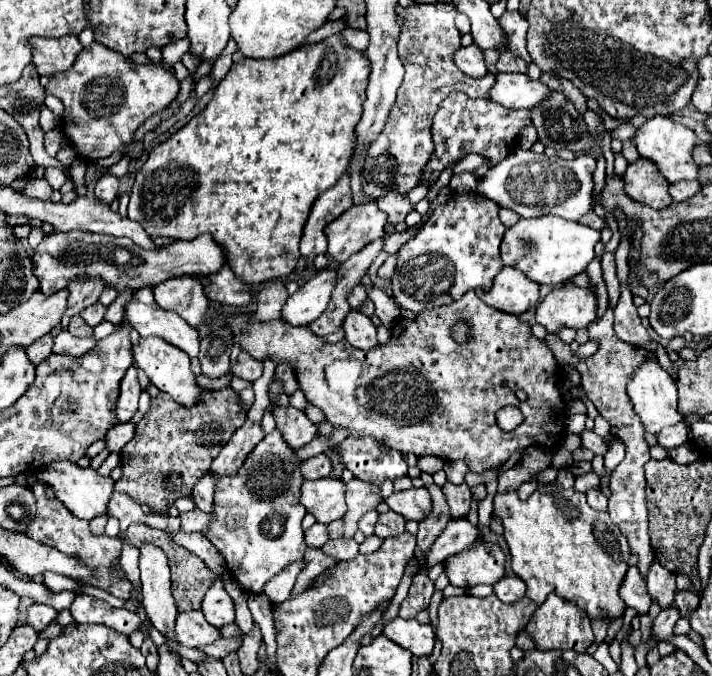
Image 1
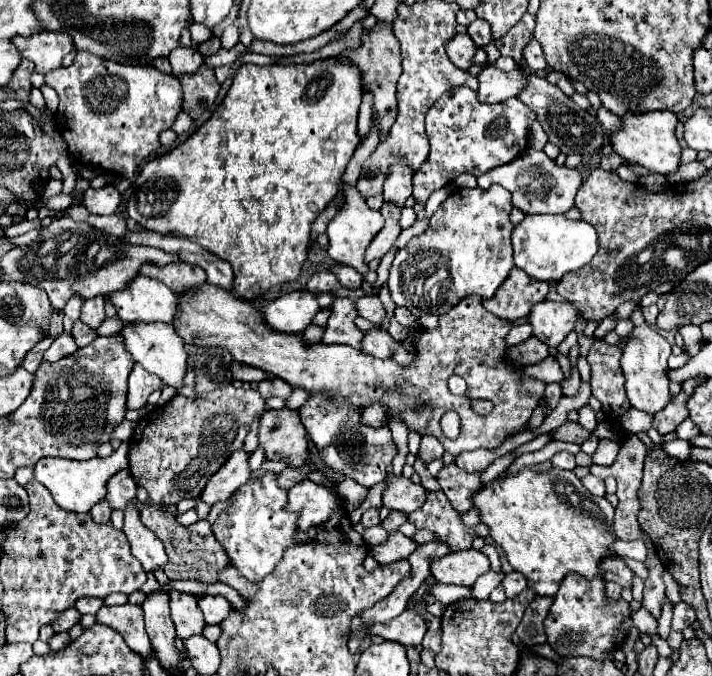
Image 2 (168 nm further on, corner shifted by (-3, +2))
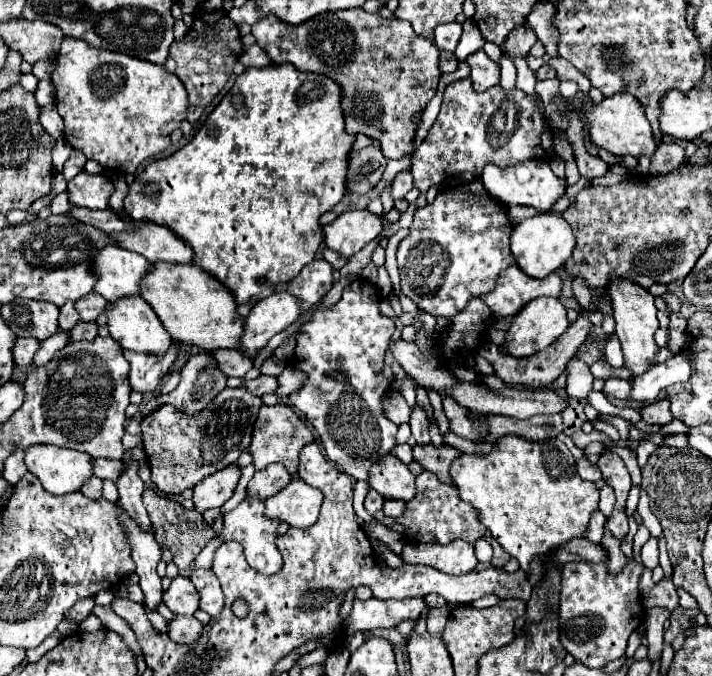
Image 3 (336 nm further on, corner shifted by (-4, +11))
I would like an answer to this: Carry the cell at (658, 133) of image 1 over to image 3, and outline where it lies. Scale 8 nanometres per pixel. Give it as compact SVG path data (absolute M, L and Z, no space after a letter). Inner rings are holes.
M617 93L613 97L605 97L599 105L587 103L585 115L589 123L589 137L597 147L607 149L613 155L633 155L633 157L651 157L657 149L655 135L651 131L649 119L645 115L645 107L629 93Z

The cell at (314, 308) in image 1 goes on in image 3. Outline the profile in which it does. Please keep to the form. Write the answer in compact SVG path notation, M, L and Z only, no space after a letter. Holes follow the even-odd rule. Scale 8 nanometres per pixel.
M287 291L273 293L261 299L247 315L243 353L251 357L253 351L263 349L275 333L285 331L287 327L297 323L299 315L303 313L303 309L299 307L301 307L301 301Z

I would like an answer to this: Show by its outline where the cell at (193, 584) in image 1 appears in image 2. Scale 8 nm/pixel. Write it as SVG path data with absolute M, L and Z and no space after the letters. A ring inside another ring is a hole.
M146 504L140 512L140 518L142 518L142 524L146 528L150 528L166 546L166 552L168 552L166 574L170 580L190 580L190 578L202 580L202 582L216 582L218 580L218 572L228 564L228 556L214 536L192 534L186 526L182 526L176 520L174 514L166 512L154 504Z

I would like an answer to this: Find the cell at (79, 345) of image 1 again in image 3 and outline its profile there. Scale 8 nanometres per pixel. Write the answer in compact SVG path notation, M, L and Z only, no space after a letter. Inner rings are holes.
M57 331L57 333L51 335L49 339L41 341L41 345L39 345L39 349L37 349L35 357L33 357L33 363L35 363L37 367L49 363L51 357L53 357L53 353L57 353L59 349L63 349L67 343L69 343L69 335L63 333L63 331Z

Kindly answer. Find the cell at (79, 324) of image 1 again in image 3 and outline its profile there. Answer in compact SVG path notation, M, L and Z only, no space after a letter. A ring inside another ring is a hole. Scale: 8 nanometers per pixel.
M79 321L79 323L69 331L69 337L71 337L71 341L81 341L81 339L93 341L93 339L97 337L97 323L95 323L95 321L91 321L91 323Z

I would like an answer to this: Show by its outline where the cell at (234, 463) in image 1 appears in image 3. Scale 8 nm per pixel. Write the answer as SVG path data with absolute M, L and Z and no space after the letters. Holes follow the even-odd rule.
M229 465L223 471L217 471L209 477L205 477L199 485L193 487L193 501L197 511L205 511L211 507L221 507L237 487L241 477L239 465Z

